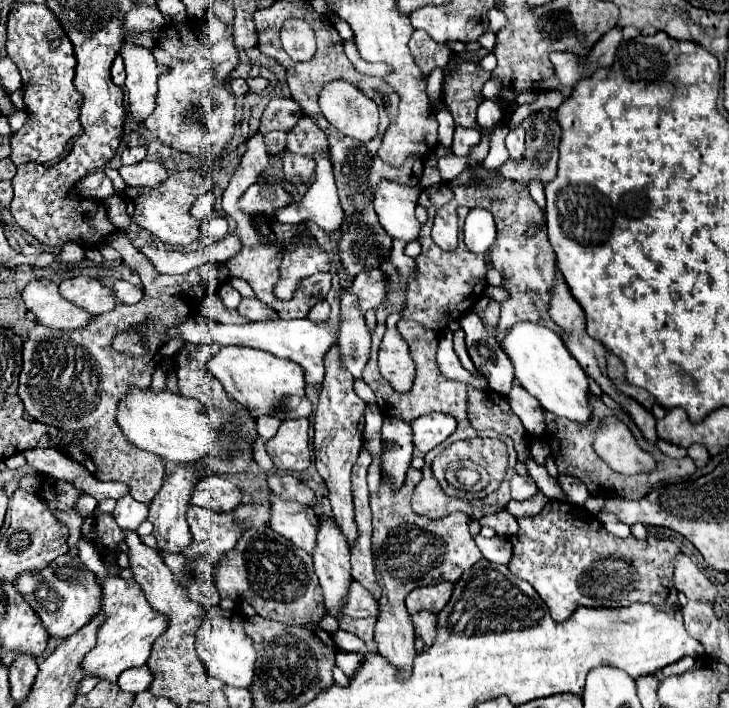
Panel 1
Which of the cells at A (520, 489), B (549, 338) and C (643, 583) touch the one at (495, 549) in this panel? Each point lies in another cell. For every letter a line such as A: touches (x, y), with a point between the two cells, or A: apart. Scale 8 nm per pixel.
A: apart
B: apart
C: touches (512, 549)

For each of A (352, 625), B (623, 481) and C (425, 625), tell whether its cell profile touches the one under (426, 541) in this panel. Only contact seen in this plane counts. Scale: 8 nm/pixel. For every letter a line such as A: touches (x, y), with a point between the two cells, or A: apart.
A: touches (374, 630)
B: apart
C: touches (412, 623)

